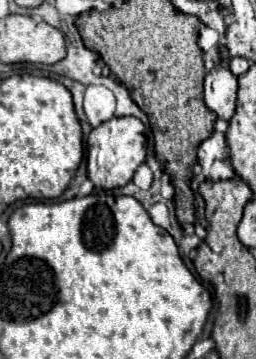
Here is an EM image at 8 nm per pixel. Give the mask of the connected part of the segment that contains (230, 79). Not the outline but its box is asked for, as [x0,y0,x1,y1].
[205,66,237,120]

